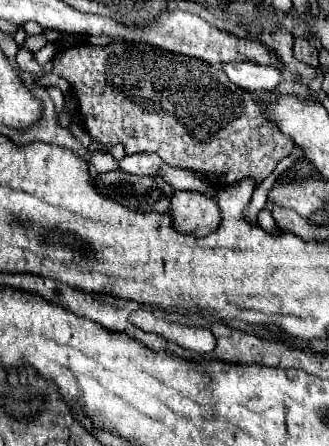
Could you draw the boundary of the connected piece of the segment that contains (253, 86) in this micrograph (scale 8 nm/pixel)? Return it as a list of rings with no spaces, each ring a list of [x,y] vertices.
[[[249,61],[227,63],[223,65],[223,71],[233,85],[251,93],[269,93],[283,81],[283,75],[275,67],[265,67]]]

